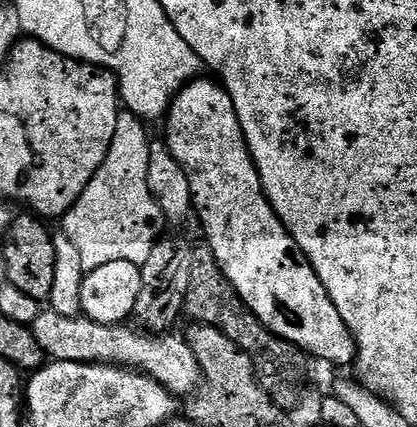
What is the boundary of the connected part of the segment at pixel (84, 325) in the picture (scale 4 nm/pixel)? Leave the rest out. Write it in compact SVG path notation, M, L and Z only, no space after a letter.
M42 310L39 318L35 318L31 327L35 334L35 342L39 342L39 346L43 346L45 355L50 361L112 364L128 368L135 372L141 372L143 375L151 377L155 382L159 382L159 386L163 386L175 398L192 397L202 383L199 362L195 362L195 354L191 354L191 346L181 334L178 336L175 336L176 334L152 335L144 330L132 332L125 324L100 324L94 320L88 320L83 314L64 316L52 310Z

